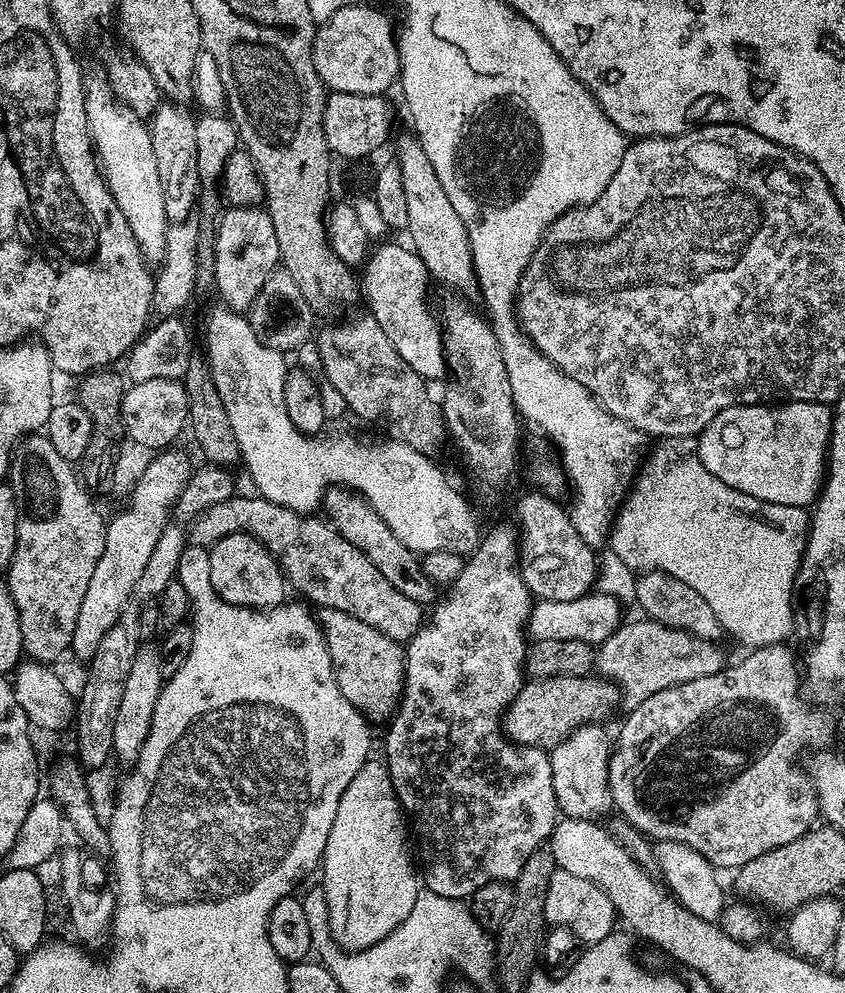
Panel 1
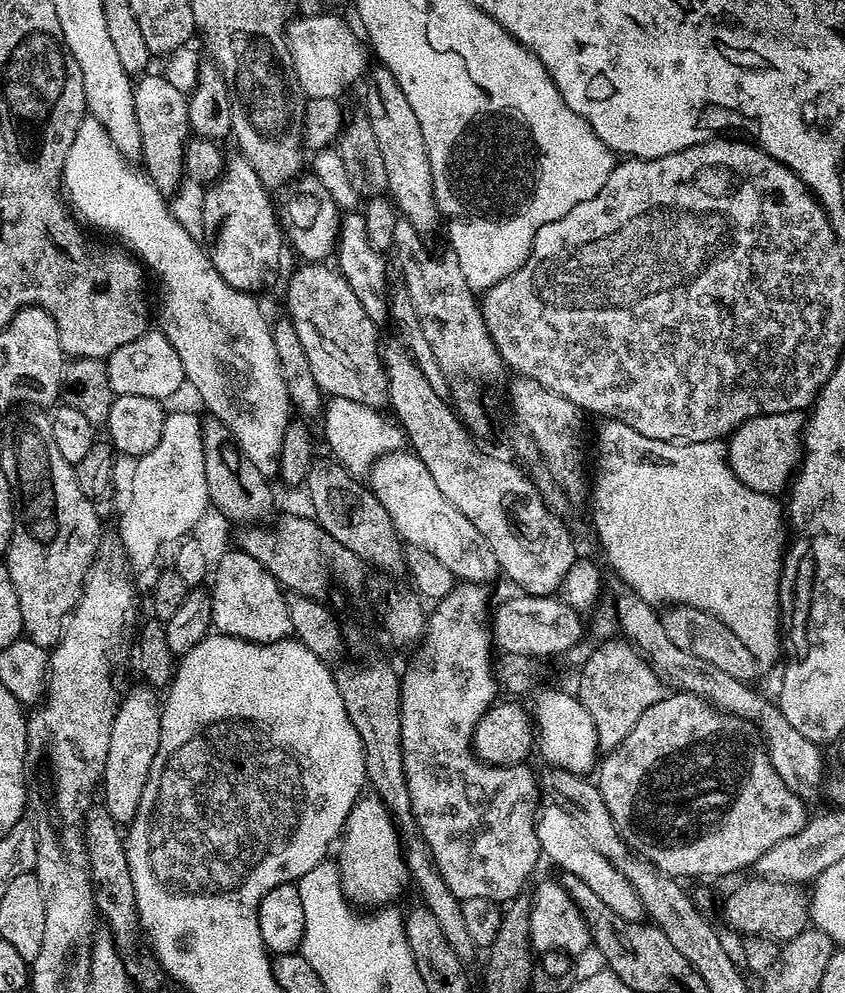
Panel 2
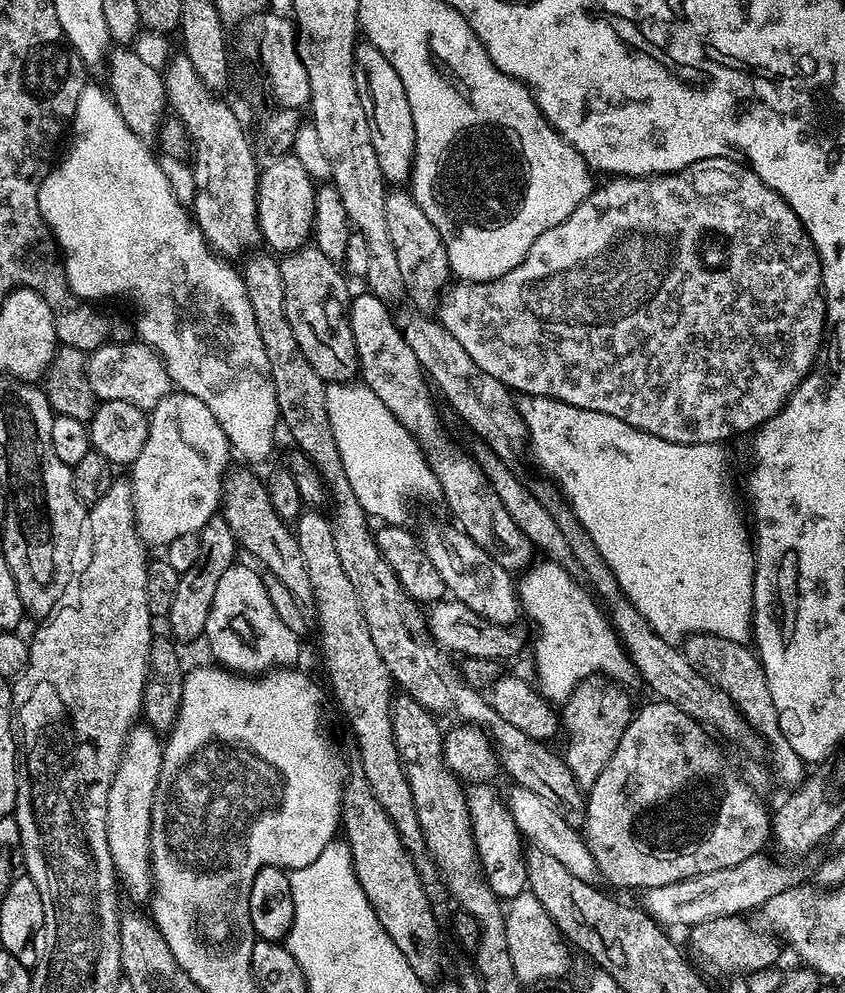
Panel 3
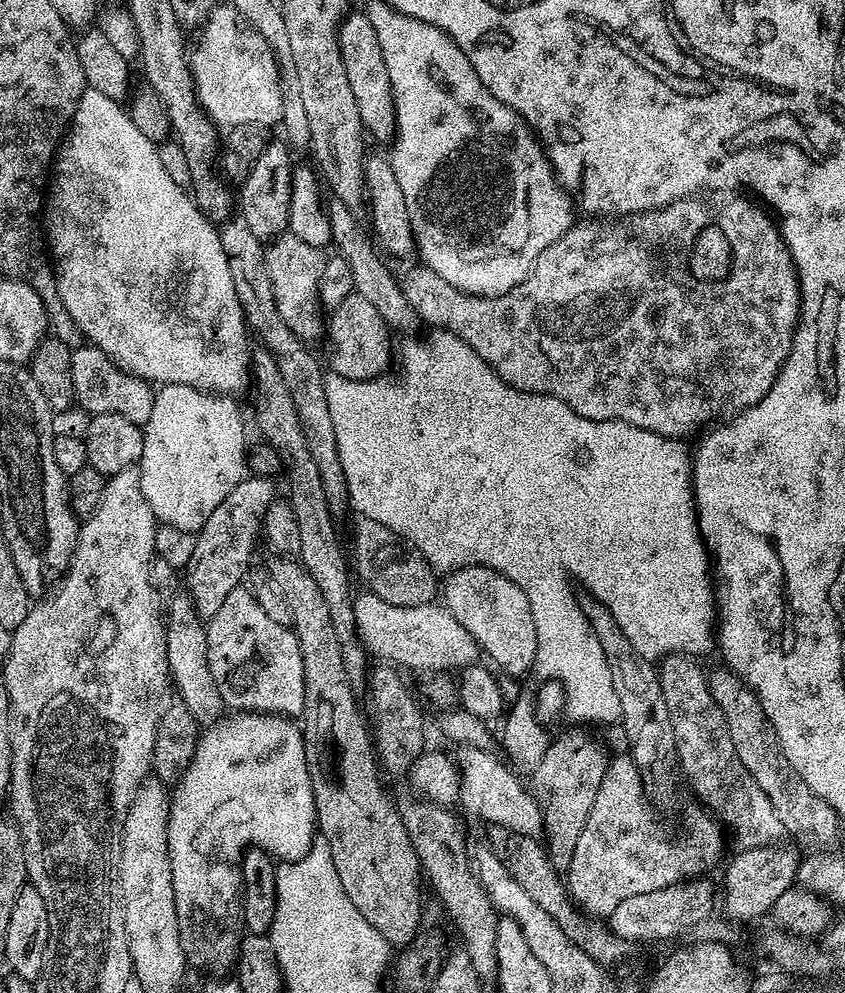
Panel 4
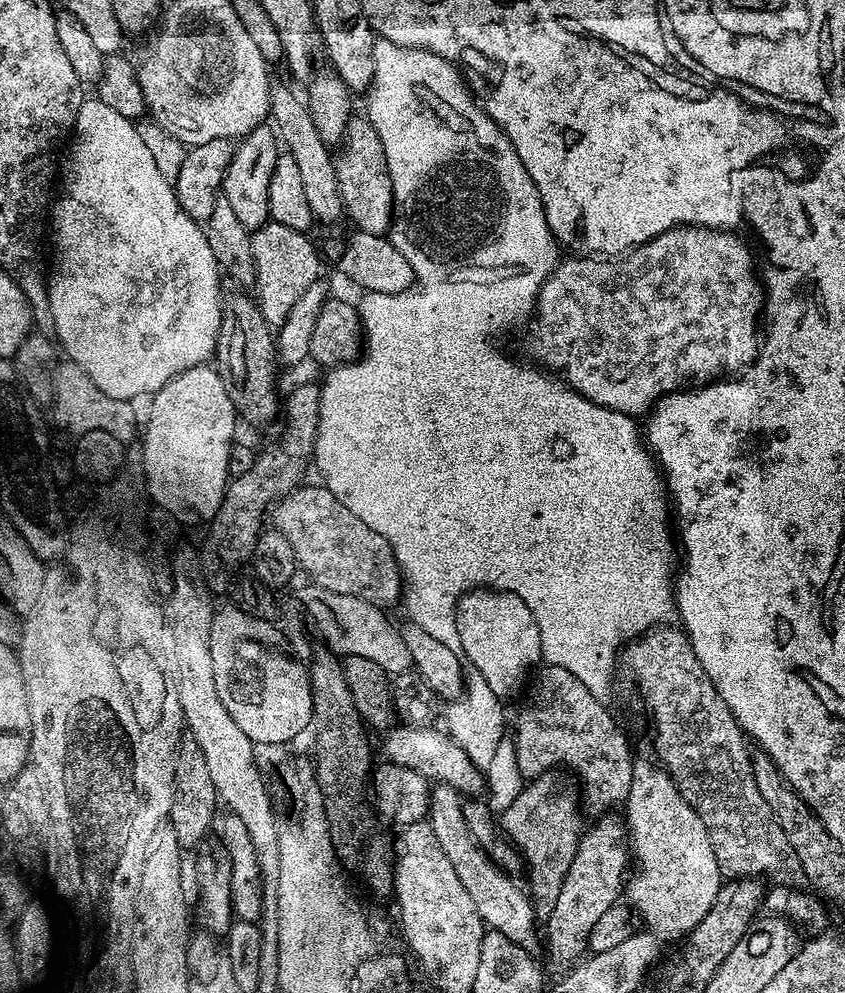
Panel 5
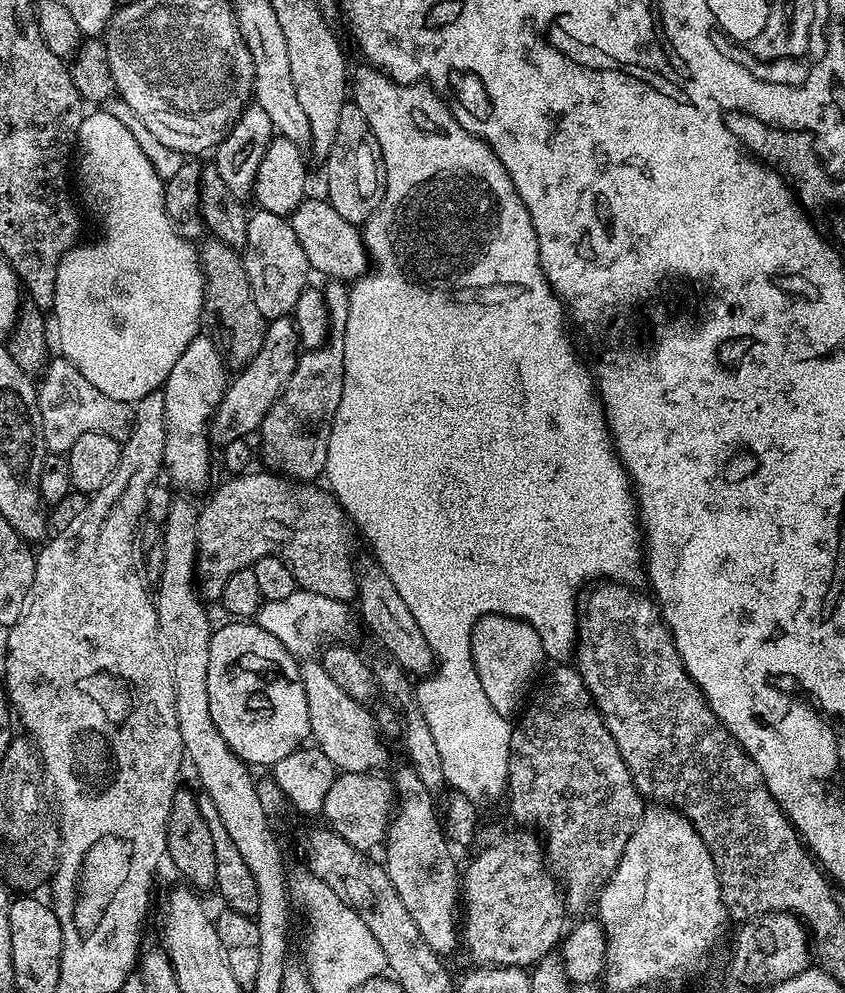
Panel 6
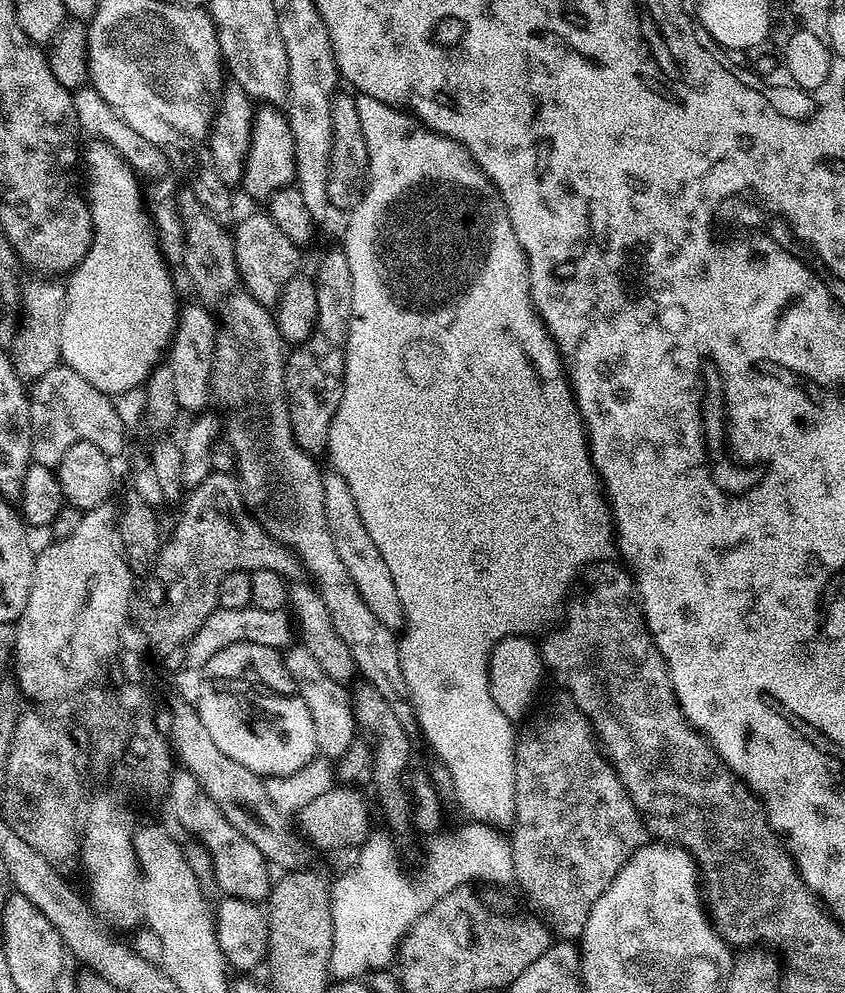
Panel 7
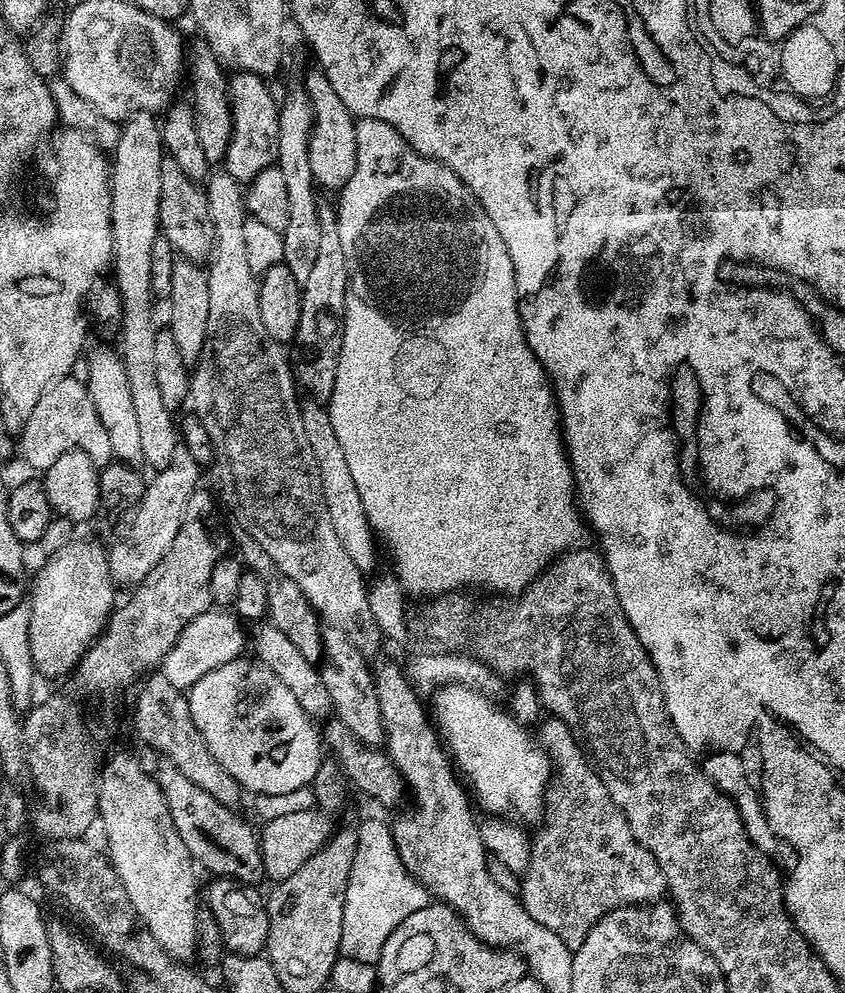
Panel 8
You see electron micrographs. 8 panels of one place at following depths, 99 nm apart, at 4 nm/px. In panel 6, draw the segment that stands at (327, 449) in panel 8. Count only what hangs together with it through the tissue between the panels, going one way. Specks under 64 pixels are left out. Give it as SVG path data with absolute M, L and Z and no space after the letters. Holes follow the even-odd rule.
M369 562L363 569L358 572L358 601L360 600L360 612L358 608L358 616L370 631L376 635L376 640L385 648L387 655L391 659L396 660L404 667L404 671L416 678L423 678L433 671L434 657L430 646L426 642L426 634L422 634L422 629L418 627L418 622L414 622L414 614L410 614L410 609L406 607L406 602L398 594L398 589L394 586L394 582L390 582L390 574L386 574L386 570L382 570L380 565L375 562Z

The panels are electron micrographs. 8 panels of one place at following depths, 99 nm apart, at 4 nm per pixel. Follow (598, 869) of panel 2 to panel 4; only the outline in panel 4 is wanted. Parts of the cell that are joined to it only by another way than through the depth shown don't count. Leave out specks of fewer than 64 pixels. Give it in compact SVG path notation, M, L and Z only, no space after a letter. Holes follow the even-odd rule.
M464 746L458 752L454 759L460 769L459 807L464 807L480 820L488 820L489 825L498 824L518 834L539 837L544 830L544 814L537 797L520 785L521 777L507 764L508 769L488 748Z

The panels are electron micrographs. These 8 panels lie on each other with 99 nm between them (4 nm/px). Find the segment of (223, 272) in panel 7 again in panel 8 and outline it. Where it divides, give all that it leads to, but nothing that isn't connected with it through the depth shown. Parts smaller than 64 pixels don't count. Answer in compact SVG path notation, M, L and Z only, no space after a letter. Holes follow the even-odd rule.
M170 158L162 162L162 192L158 198L158 214L160 232L183 259L204 262L211 257L216 235L205 189L197 181L186 178L186 174L182 174L182 166Z

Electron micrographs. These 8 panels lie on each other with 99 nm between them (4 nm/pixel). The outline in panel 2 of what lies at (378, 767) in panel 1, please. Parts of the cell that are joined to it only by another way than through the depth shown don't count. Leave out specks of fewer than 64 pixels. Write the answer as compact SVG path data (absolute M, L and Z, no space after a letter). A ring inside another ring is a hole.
M364 794L357 800L350 810L348 821L344 823L343 833L338 840L339 848L340 882L353 901L365 900L368 904L376 904L375 906L388 906L403 890L404 883L409 883L398 825L379 796Z

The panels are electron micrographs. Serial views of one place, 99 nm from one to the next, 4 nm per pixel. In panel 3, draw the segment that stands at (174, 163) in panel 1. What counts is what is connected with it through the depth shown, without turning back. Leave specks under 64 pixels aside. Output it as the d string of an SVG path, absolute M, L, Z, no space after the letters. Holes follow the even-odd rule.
M116 46L109 51L106 61L107 72L106 88L112 101L116 103L118 114L122 114L122 122L126 122L126 126L130 126L130 130L134 130L138 138L145 142L155 141L160 125L164 123L169 111L168 95L161 69L142 62L142 58L138 58L138 54L131 47Z

